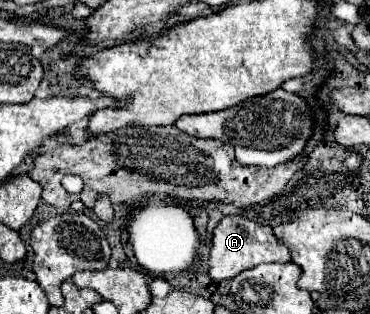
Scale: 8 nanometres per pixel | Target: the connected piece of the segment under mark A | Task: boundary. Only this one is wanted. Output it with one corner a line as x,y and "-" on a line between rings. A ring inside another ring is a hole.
226,216
214,228
212,250
210,250
210,276
214,280
234,278
236,274
252,266
258,266
262,262
290,262
290,260
292,258
288,248
282,242
278,242
270,226
262,226
244,216

